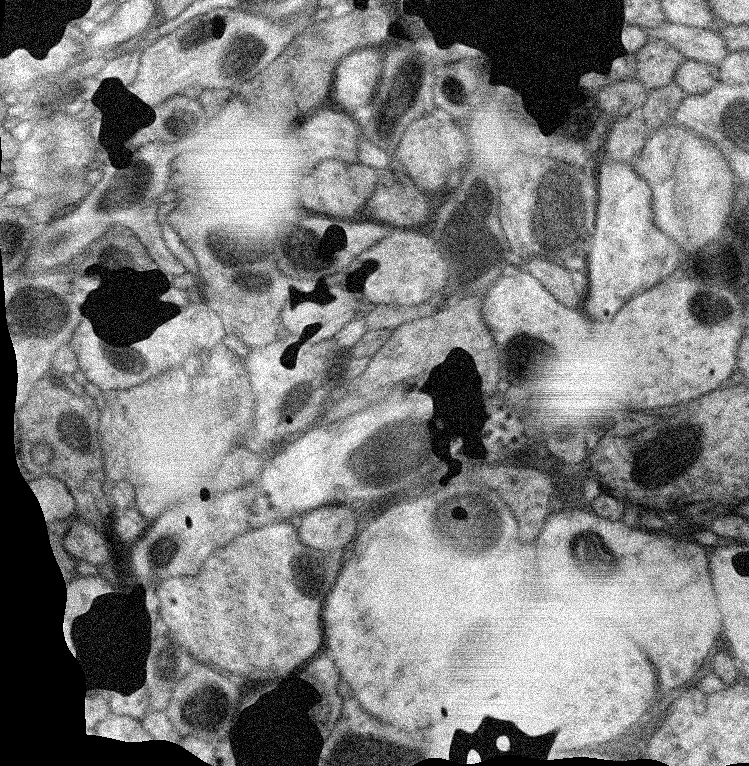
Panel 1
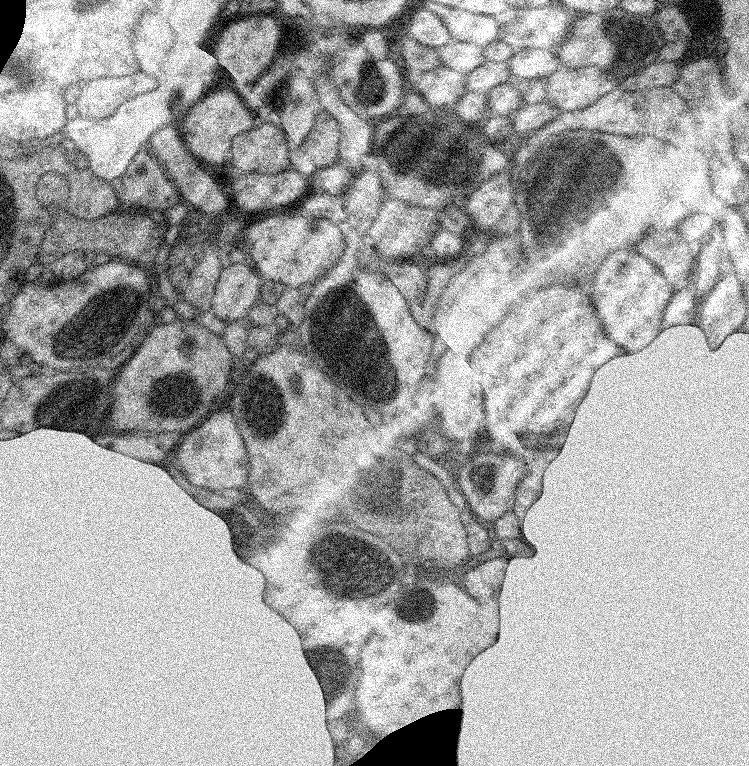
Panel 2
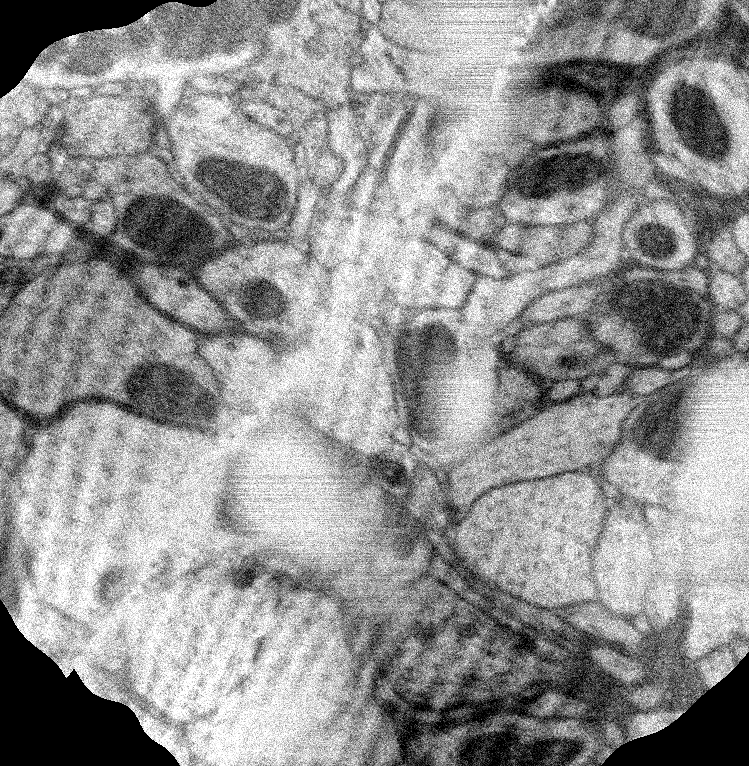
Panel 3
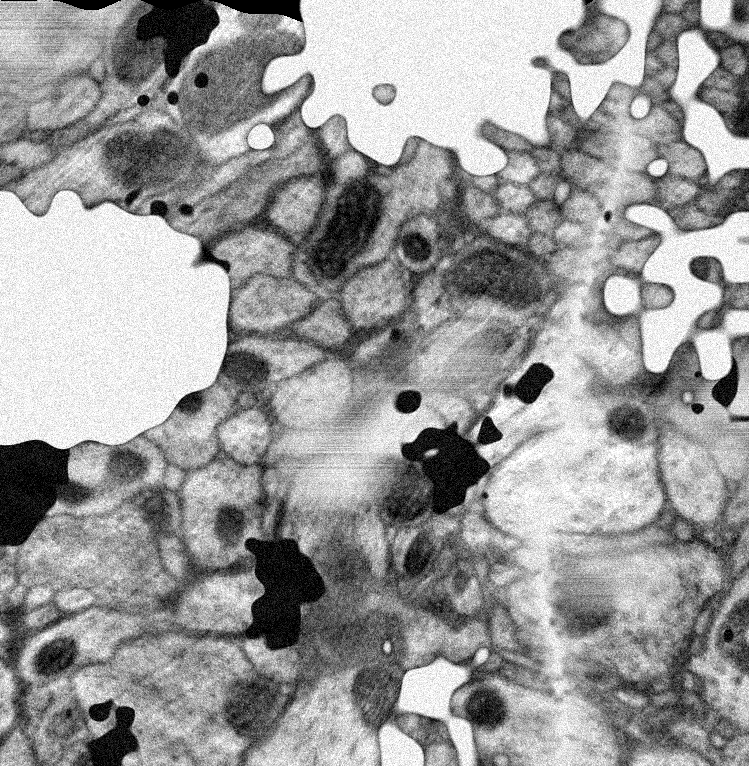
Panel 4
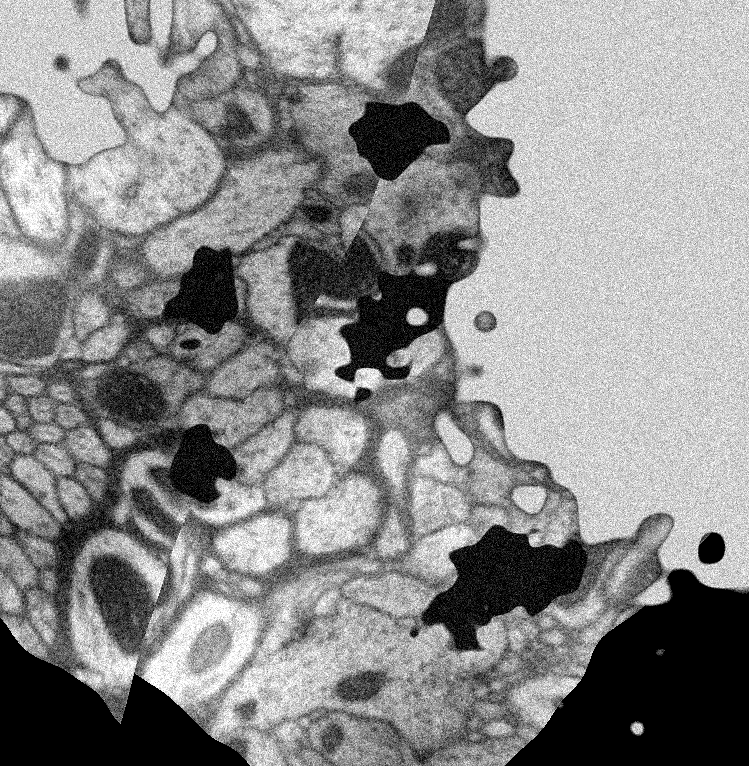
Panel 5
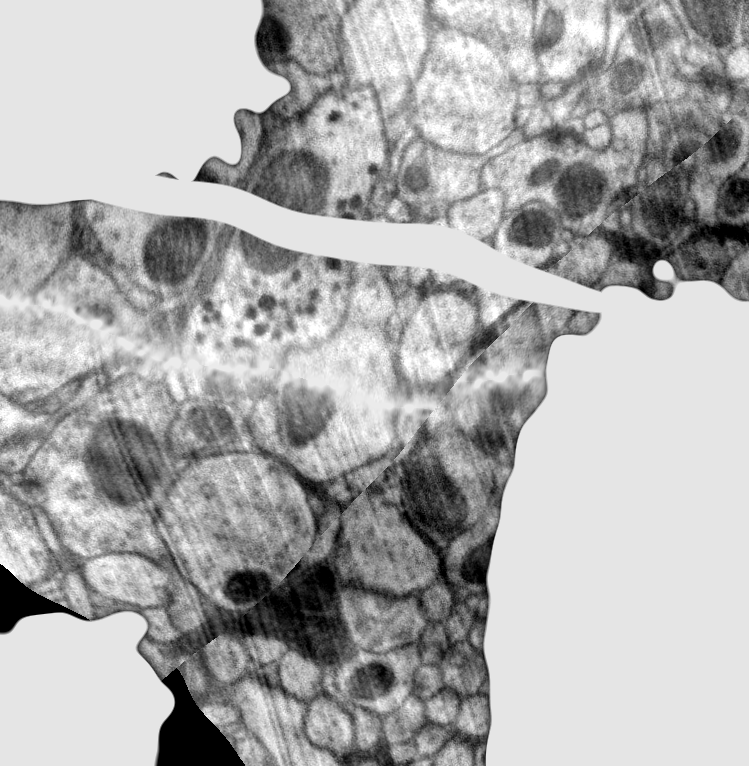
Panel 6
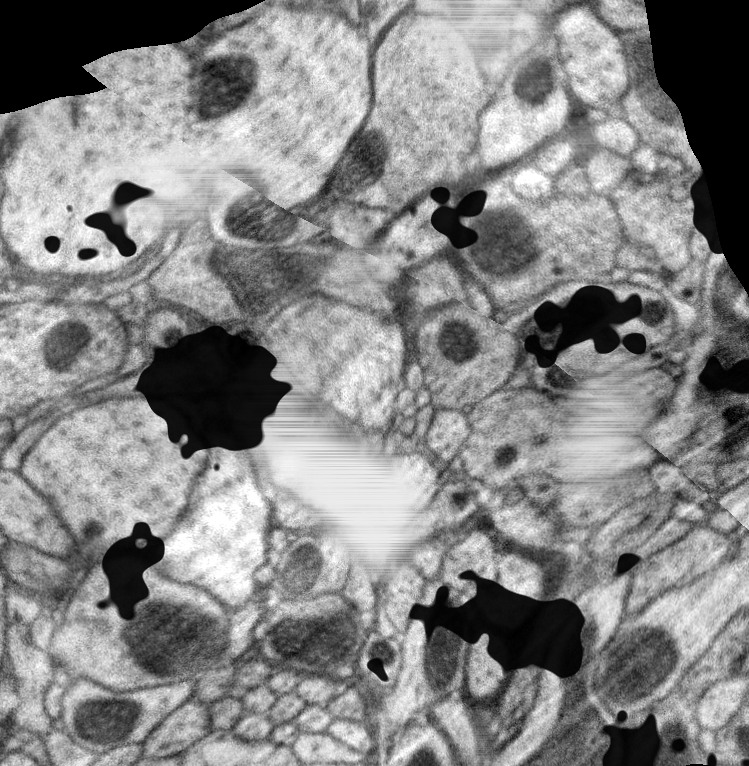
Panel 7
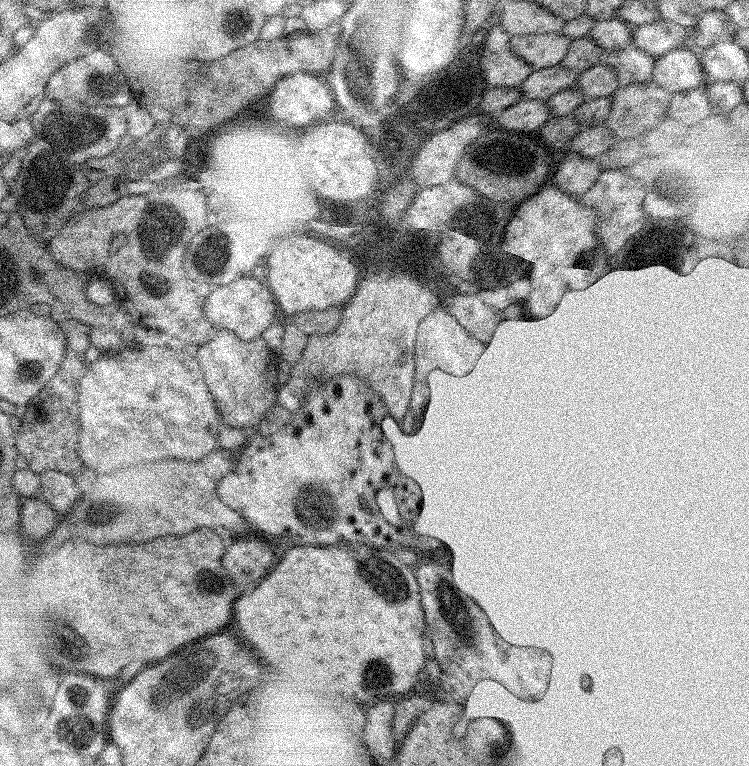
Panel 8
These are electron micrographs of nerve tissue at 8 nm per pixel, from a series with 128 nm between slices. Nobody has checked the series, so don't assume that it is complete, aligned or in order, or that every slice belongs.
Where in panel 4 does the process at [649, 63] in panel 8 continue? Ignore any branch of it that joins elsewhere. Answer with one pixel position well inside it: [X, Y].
[583, 170]

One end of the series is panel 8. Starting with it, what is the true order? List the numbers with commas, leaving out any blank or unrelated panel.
8, 6, 1, 4, 7, 3, 2, 5

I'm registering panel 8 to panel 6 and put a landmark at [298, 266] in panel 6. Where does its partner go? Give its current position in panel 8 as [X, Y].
[327, 476]

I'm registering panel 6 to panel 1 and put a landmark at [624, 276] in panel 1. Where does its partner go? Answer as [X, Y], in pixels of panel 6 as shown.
[359, 508]

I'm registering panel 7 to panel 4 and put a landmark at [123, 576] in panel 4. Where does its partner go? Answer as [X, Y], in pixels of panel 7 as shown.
[499, 229]

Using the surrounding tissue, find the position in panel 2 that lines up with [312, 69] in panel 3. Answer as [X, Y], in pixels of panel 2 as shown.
[66, 197]

